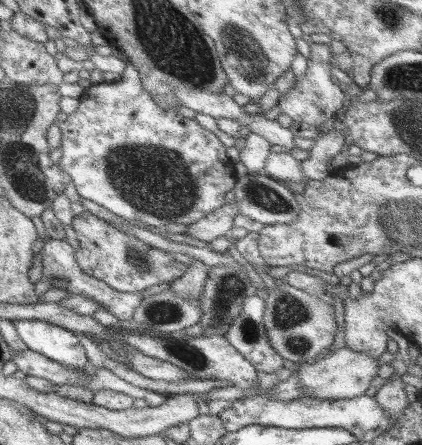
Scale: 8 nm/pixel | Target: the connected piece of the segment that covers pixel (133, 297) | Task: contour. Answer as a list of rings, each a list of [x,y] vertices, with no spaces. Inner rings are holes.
[[[48,239],[43,245],[40,254],[42,278],[48,278],[52,282],[52,288],[65,290],[68,296],[73,296],[74,294],[86,296],[89,300],[98,302],[102,308],[108,310],[124,324],[129,324],[135,310],[140,307],[140,304],[146,296],[145,292],[119,292],[111,288],[108,284],[97,280],[97,278],[85,274],[76,261],[75,249],[65,239]]]

